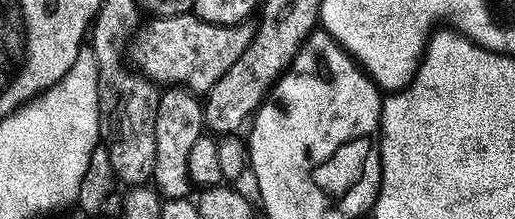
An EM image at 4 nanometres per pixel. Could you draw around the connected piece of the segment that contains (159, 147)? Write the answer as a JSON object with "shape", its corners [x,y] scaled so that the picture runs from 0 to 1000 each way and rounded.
{"shape":[[[330,388],[309,429],[303,498],[303,753],[297,849],[317,913],[357,909],[371,881],[365,694],[396,607],[396,489],[386,438],[359,388]]]}

